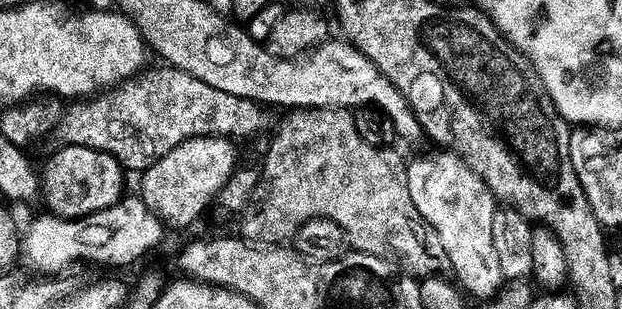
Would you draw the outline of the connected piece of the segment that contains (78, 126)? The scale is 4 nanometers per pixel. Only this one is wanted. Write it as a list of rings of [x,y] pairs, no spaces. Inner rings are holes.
[[[162,67],[144,71],[122,85],[116,85],[96,96],[94,99],[75,103],[71,110],[57,121],[60,146],[76,145],[89,147],[102,153],[108,153],[117,159],[124,170],[131,169],[136,175],[142,175],[152,169],[173,147],[181,147],[189,139],[198,137],[225,137],[240,139],[239,137],[255,137],[267,123],[264,106],[257,101],[241,99],[237,95],[225,95],[225,91],[217,91],[217,87],[209,87],[209,83],[201,83],[193,75],[180,69]]]

